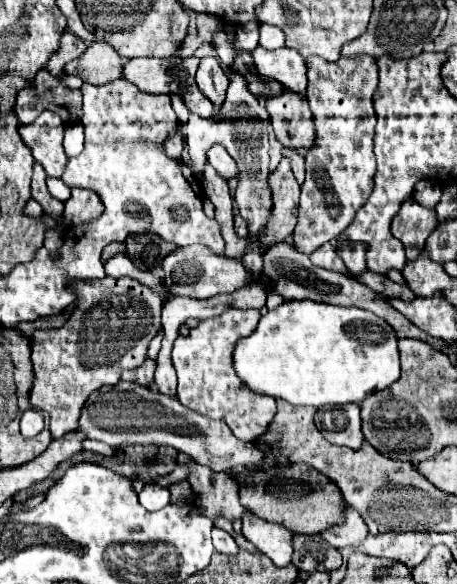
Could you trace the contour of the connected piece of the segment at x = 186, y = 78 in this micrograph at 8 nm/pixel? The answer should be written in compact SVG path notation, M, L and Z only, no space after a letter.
M191 56L191 58L133 58L125 64L123 76L133 82L135 86L139 86L139 90L145 90L149 94L177 94L183 98L185 106L189 112L201 116L201 118L209 118L213 112L213 102L209 102L209 98L205 98L205 94L201 94L201 90L197 88L195 82L195 72L199 66L199 58Z

